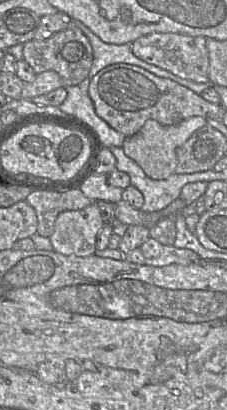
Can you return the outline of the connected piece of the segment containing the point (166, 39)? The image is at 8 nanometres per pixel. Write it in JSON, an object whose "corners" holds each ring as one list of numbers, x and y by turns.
{"corners":[[153,32,136,39,131,44,131,49,136,57,166,69,180,78,196,83,209,83,209,57,204,36]]}

